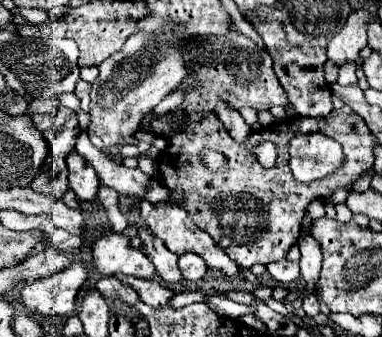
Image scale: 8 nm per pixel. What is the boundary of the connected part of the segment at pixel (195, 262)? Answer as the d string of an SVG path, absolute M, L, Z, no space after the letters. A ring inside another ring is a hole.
M192 253L180 255L178 269L186 281L196 281L196 279L202 279L206 275L204 259L200 259L200 255L192 255Z

